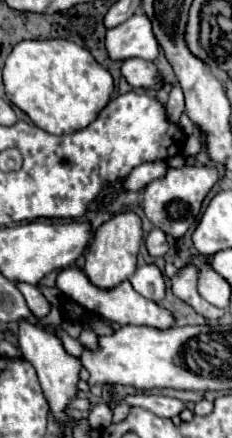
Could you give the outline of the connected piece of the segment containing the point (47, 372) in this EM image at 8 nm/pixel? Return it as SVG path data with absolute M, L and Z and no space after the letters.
M53 306L49 316L41 318L37 324L27 324L27 322L21 322L19 324L19 348L23 352L23 358L35 368L37 372L37 378L41 382L41 388L43 388L43 394L53 410L53 414L57 416L59 422L65 422L67 416L65 416L65 408L69 404L69 400L75 398L75 392L77 392L77 382L79 382L79 370L81 370L81 360L69 356L61 344L61 340L53 334L49 334L43 326L45 324L61 324L63 320L63 314L61 314L61 308L59 306Z

